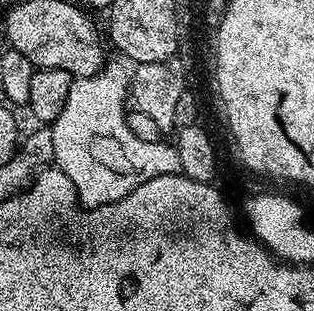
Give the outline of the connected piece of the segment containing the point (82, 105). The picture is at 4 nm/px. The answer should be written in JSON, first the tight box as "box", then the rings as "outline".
{"box":[51,63,180,209],"outline":[[[112,63],[99,73],[77,77],[70,87],[70,99],[62,115],[51,122],[54,135],[54,165],[74,183],[76,196],[85,209],[112,205],[142,183],[158,175],[180,173],[180,160],[175,144],[143,142],[127,126],[126,102],[130,97],[130,77]]]}

